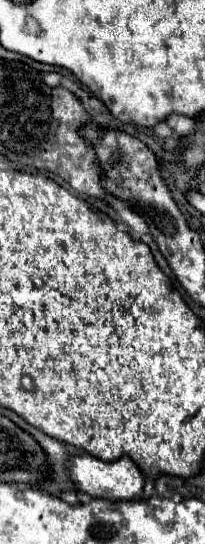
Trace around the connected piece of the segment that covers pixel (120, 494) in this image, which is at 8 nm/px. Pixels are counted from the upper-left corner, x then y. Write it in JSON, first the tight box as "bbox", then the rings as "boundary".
{"bbox":[68,454,146,502],"boundary":[[[74,454],[74,458],[68,464],[68,470],[70,470],[70,478],[76,482],[76,486],[82,492],[90,494],[92,498],[106,498],[110,502],[138,500],[142,496],[144,482],[146,482],[142,470],[128,456],[122,456],[112,462],[104,462],[90,454]]]}

